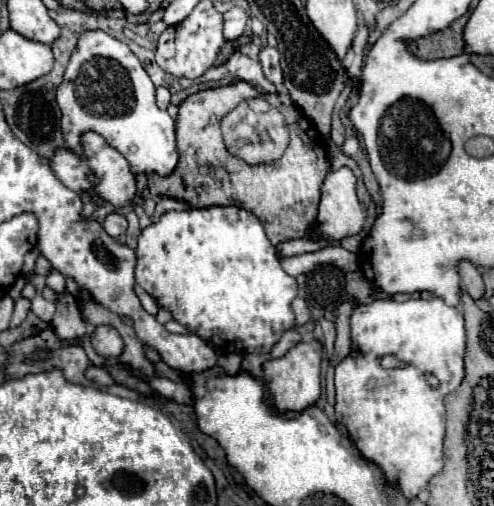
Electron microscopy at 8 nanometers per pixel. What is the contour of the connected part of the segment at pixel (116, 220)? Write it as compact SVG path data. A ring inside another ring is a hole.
M110 213L110 215L106 217L106 221L104 221L104 229L106 229L106 233L108 233L110 237L120 237L120 235L124 235L124 233L126 233L126 227L128 227L128 221L126 221L126 217L120 215L120 213Z

